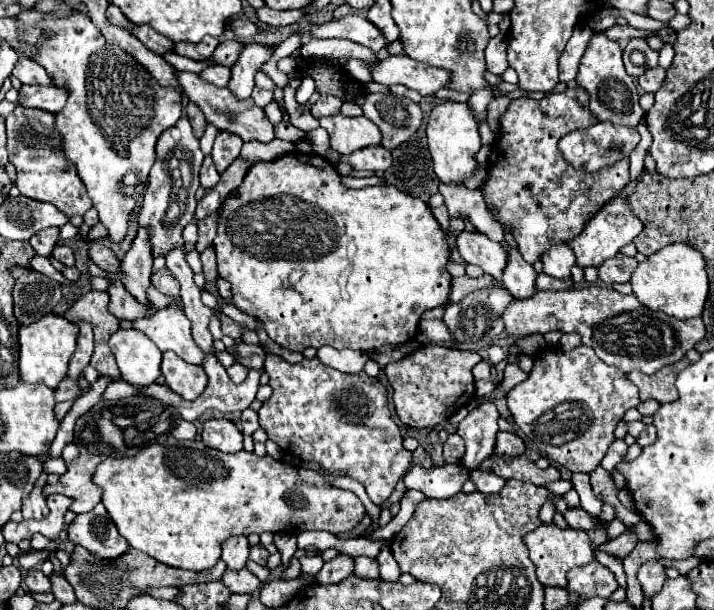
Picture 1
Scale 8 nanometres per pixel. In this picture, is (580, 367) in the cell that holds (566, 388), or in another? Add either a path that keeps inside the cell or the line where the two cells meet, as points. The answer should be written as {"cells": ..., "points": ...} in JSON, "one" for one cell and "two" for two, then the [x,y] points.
{"cells":"one","points":[[571,376]]}

